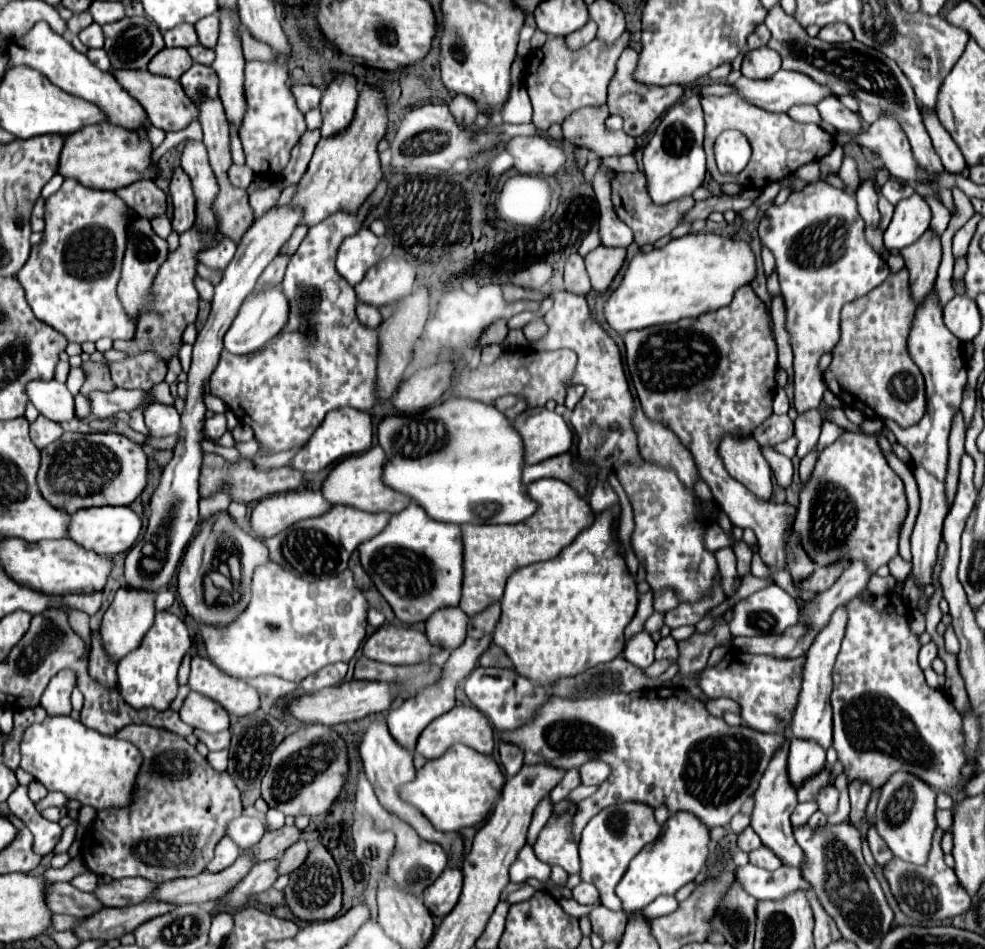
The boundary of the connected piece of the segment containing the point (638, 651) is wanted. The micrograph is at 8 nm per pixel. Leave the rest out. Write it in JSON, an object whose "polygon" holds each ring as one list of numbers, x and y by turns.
{"polygon":[[640,632,626,644,624,658,638,668,648,668,654,662,654,648,656,648,656,644,650,638,650,634]]}

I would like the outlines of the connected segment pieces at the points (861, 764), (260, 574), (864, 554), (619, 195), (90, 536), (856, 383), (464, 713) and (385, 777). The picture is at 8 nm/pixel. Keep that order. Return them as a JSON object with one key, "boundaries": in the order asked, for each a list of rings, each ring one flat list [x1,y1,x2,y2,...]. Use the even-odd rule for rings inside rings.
{"boundaries":[[[870,594,866,598,862,598,862,596,852,598,846,604,846,610,848,610,848,626,846,626,846,636,842,640,842,648,840,648,840,654,836,658,834,672,832,672,834,690,830,694,830,700,834,700,834,748,838,752,838,760,844,766,844,774,846,774,848,782,860,780,860,782,870,784,872,788,882,788,894,772,908,772,908,774,920,778,922,782,930,784,938,792,950,794,954,798,954,804,956,804,956,800,964,800,962,788,964,788,964,784,968,780,964,780,960,776,960,768,964,766,964,734,962,734,962,728,960,728,960,712,952,706,952,702,940,690,930,688,926,684,926,680,924,680,922,668,918,666,918,652,920,652,920,646,922,644,920,644,920,638,910,630,910,620,908,620,910,610,908,610,908,606,896,594,882,594,882,596,872,596]],[[268,560,254,570,252,598,246,610,240,612,228,626,200,624,200,638,204,642,208,658,218,666,218,670,232,678,248,680,272,674,300,684,306,676,316,674,328,664,350,662,354,658,366,636,366,610,368,600,356,586,352,570,344,570,326,582,304,582,292,572,284,570,280,564]],[[842,434,834,444,826,446,812,470,808,482,802,484,800,504,794,522,794,534,798,546,820,566,830,566,848,558,850,562,862,560,870,574,878,566,888,564,898,554,898,530,906,518,906,494,900,476,886,464,880,446,870,434]],[[636,172,636,174,612,174,612,204,616,214,620,216,620,220,624,220,624,224,628,224,634,232,634,240,638,242,638,246,644,244,654,244,658,238,666,236,672,232,674,226,678,226,680,218,694,206,694,200,688,196,688,200,678,200,676,204,664,204,664,206,656,206,652,204,646,188,644,188,644,174]],[[128,506,84,508,76,514,72,514,68,538,72,538,74,542,78,542,80,546,84,546,88,550,94,550,94,552,100,552,106,556,114,556,114,554,130,550,136,544,140,530,142,530,142,518]],[[908,270,892,274,868,296,848,302,842,308,842,336,834,348,832,364,824,370,824,382,846,406,860,410,866,418,890,418,908,428,922,420,926,412,924,378,910,360,906,338,912,328,916,306,910,298],[898,376,898,392,894,388]],[[454,706,450,712,438,716,436,720,432,720,424,730,422,734,418,736,418,742,416,742,416,748,414,752,424,756,426,760,432,760,432,758,440,758,446,748,450,748,452,744,466,744,470,748,474,748,476,752,480,754,492,754,494,750,494,734,492,734,492,726,490,722,484,718,482,712,478,712,476,708,472,706]],[[374,720,362,734,362,742,360,742,360,756,362,756,362,762,364,762,364,772,368,776,368,780,372,780,372,786,374,786,374,792,380,800,380,804,388,810,388,812,394,812,398,814,404,822,408,822,420,838,424,840,432,840,432,842,438,842,440,846,444,846,444,850,450,848,450,864,454,860,460,858,462,854,462,838,460,834,444,834,444,832,436,832,432,828,432,824,428,824,428,820,424,820,424,816,420,816,420,812,416,812,416,808,408,808,408,804,404,804,400,798,398,798,398,786,400,784,406,784,410,780,414,780,416,776,416,770,414,770,414,764,412,764,412,750,400,746,388,732,388,726,386,722,382,720]]]}

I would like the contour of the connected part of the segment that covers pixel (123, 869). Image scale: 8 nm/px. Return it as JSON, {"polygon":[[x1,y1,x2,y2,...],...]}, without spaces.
{"polygon":[[124,726,116,738,132,742,142,754,142,766,136,776,136,796,124,808,98,810,90,826,90,854,82,854,86,866,96,876,112,876,114,880,126,876,142,876,152,882,168,882,174,878,186,878,186,866,206,868,212,860,214,846,226,834,228,820,242,814,242,800,236,784,228,772,216,772,206,758,202,758,194,746,182,736,158,730,152,726]]}

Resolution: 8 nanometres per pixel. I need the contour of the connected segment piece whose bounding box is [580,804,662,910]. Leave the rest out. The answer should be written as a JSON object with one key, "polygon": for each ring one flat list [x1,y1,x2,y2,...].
{"polygon":[[616,804,600,810,582,830,580,836,580,862,582,862,582,880,598,888,602,904,610,910,620,910,620,900,614,894,616,884,628,870,630,860,660,834,660,826,654,820,654,810,640,804]]}

